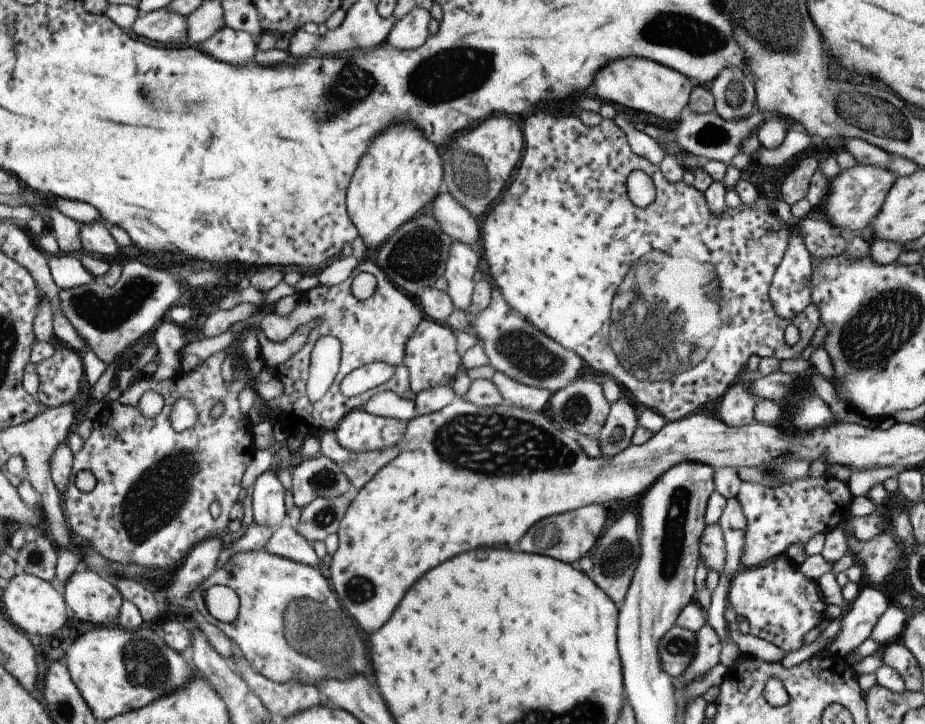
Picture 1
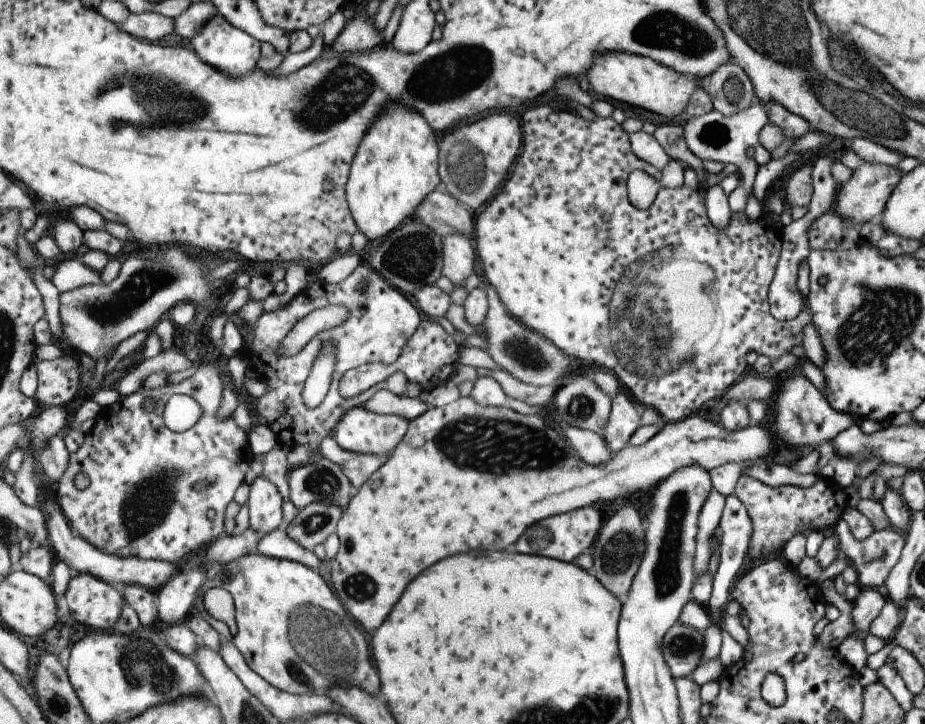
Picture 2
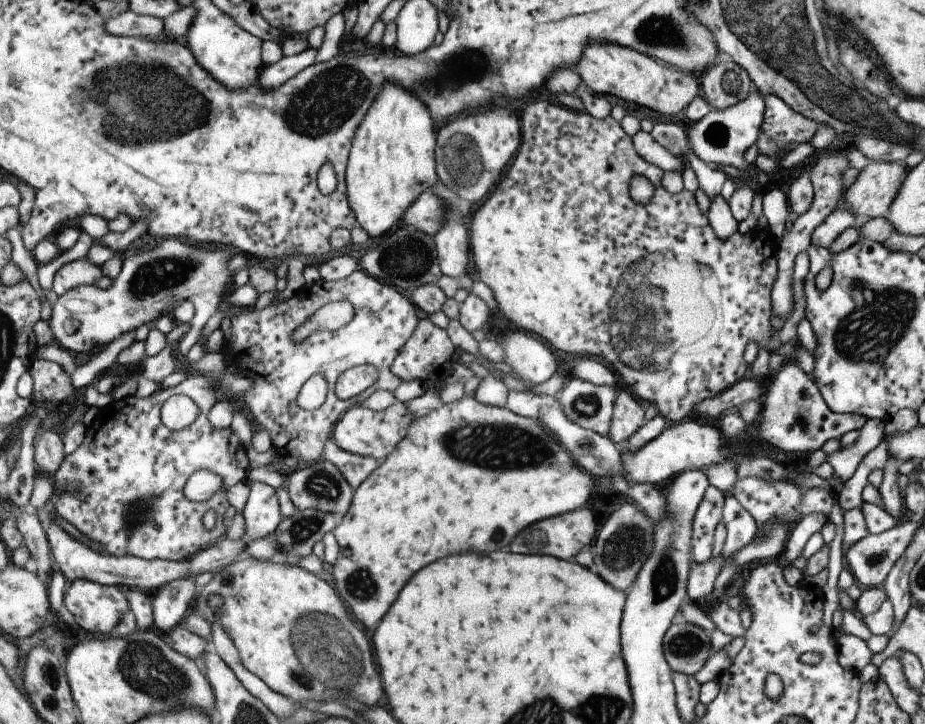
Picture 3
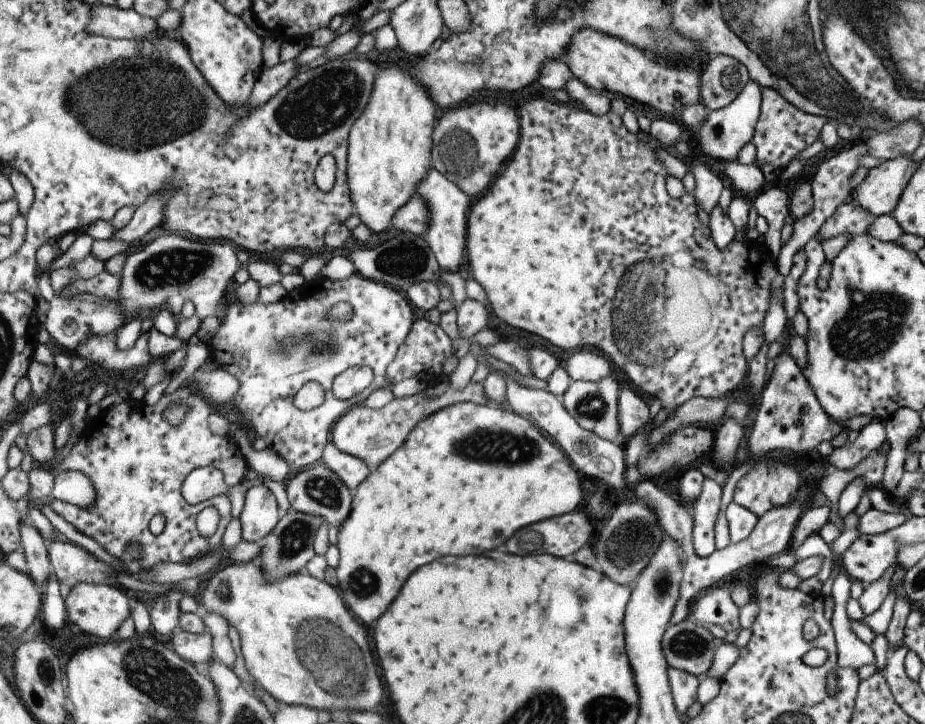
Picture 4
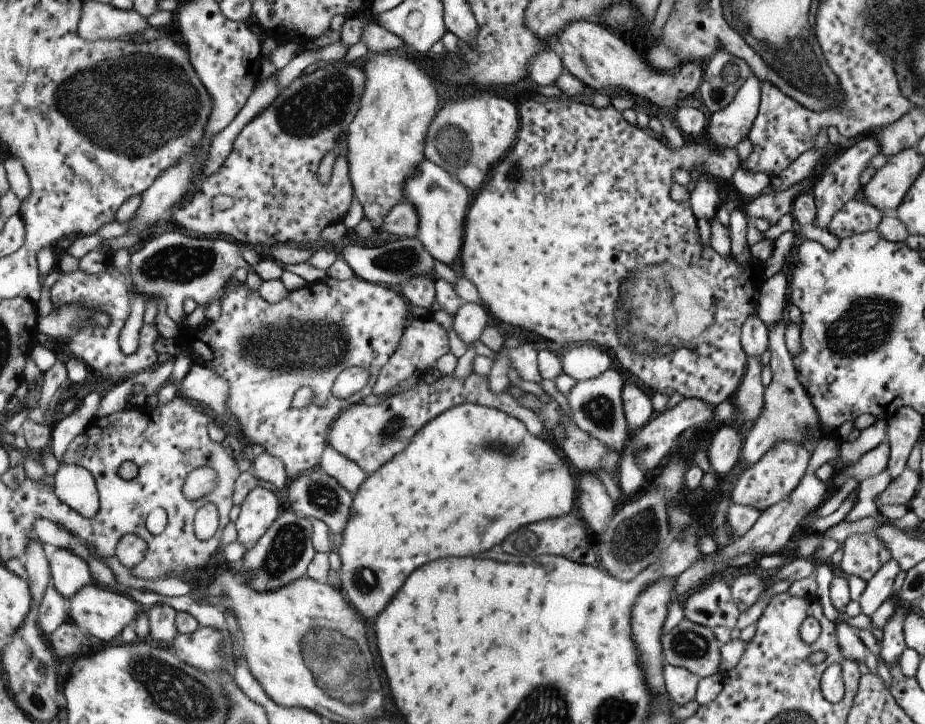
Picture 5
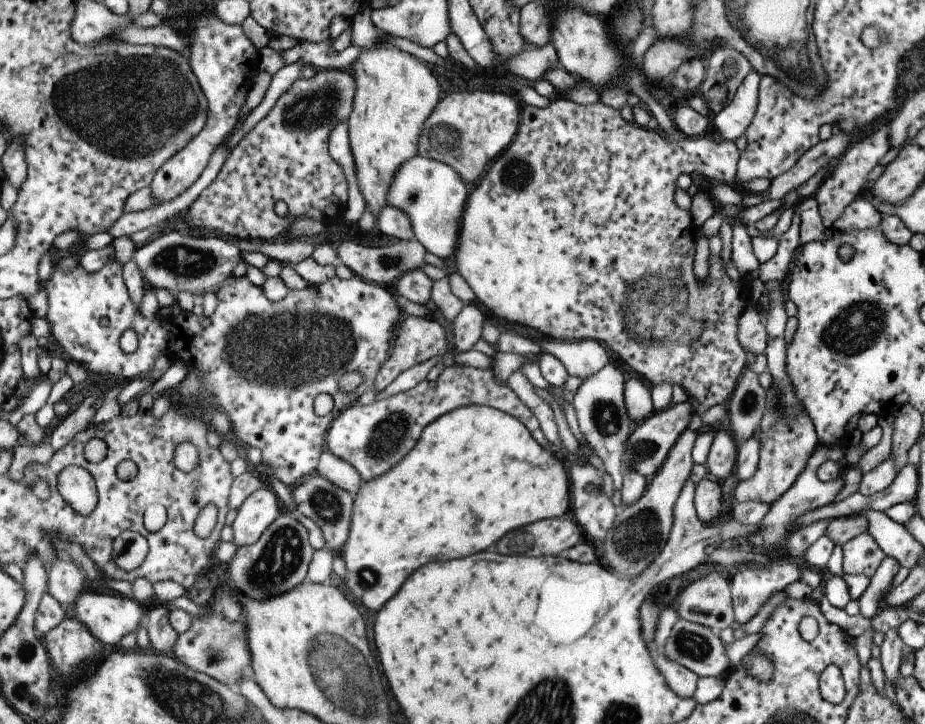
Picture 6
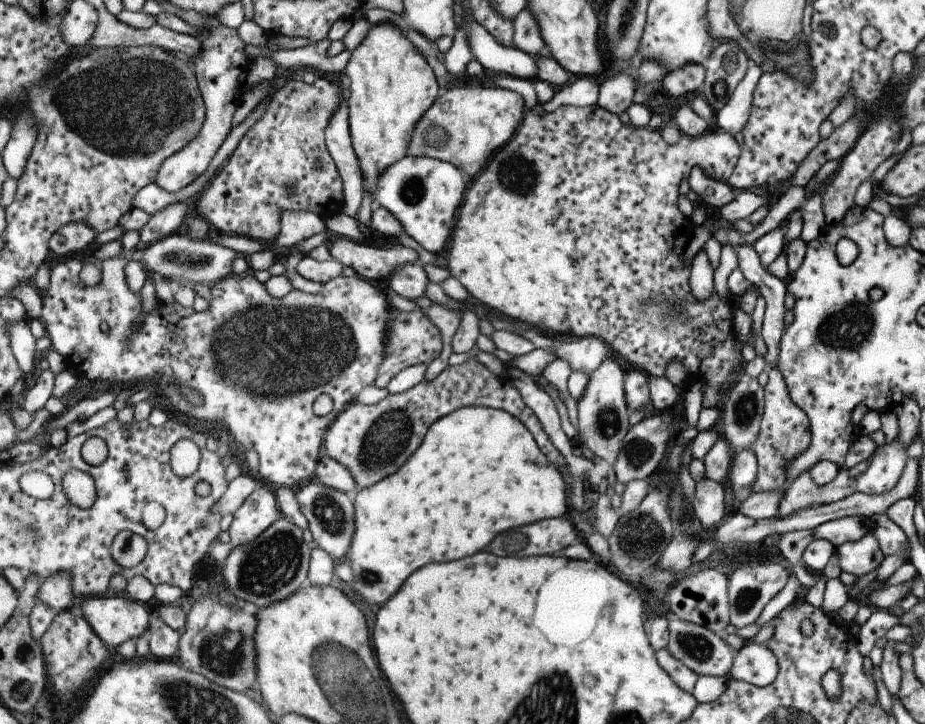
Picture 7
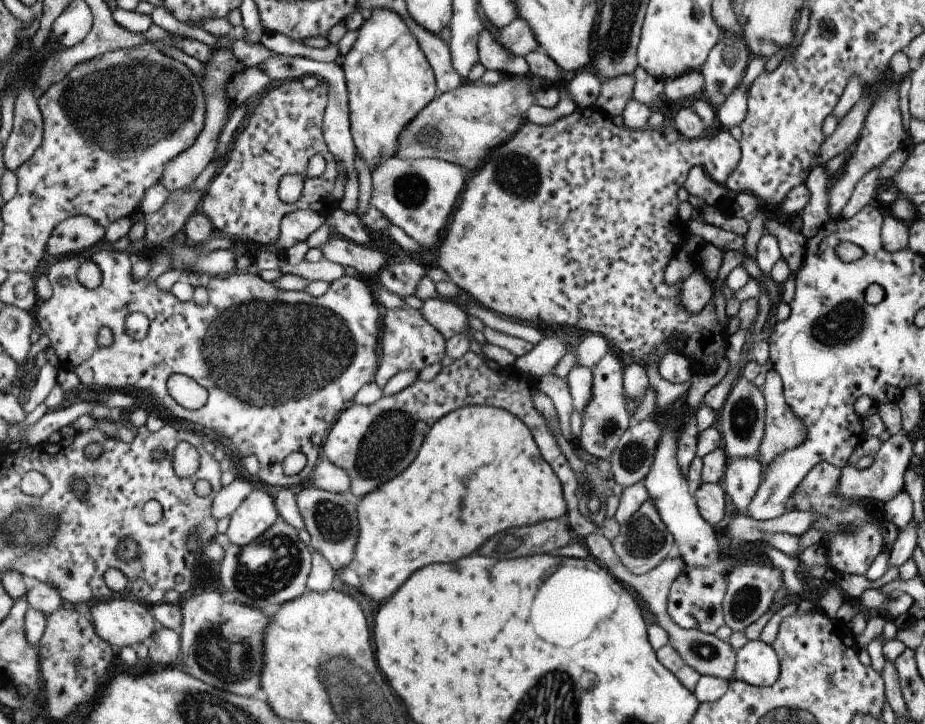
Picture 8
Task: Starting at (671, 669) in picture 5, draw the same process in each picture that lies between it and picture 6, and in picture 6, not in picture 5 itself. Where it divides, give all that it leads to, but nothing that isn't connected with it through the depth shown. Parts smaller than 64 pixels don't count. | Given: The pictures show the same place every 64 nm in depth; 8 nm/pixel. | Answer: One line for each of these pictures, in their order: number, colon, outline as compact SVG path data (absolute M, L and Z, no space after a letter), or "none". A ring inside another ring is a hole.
6: M661 652L653 656L653 662L655 662L659 674L665 678L665 684L669 686L669 690L673 690L677 696L681 696L685 700L695 698L695 688L697 688L697 680L699 680L699 676L695 672L669 660Z

